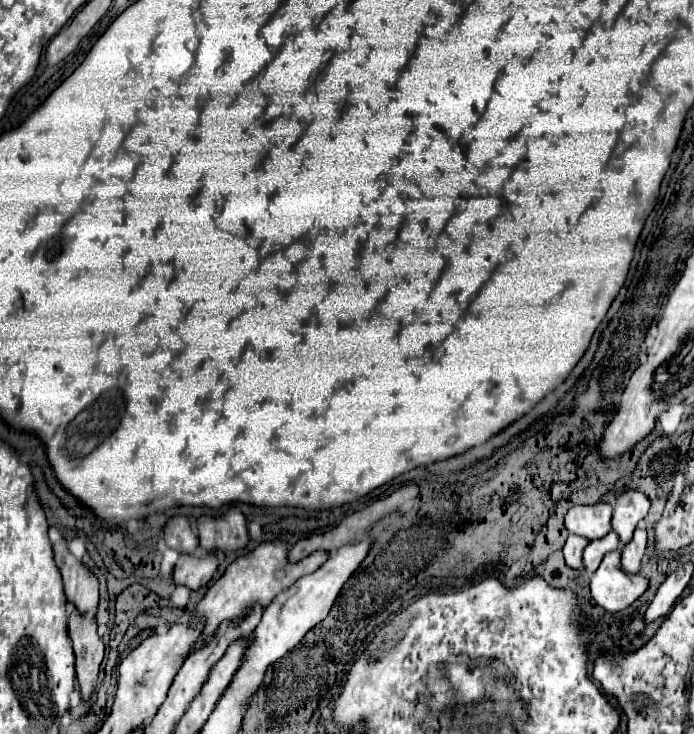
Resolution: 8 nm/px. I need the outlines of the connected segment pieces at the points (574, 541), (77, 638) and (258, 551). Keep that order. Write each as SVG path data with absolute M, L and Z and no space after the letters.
M570 535L566 545L564 545L564 557L566 557L566 565L574 567L574 569L582 569L582 551L586 549L590 541L580 537L580 535Z
M72 609L68 617L68 633L74 645L80 691L84 701L88 701L104 659L104 643L96 633L96 619L92 615L80 613L78 609Z
M278 539L276 541L264 541L256 549L252 549L250 553L238 557L232 565L228 565L224 575L208 589L206 597L196 605L196 611L200 615L206 615L206 629L202 633L202 639L196 643L196 649L212 635L212 631L216 631L216 627L220 623L230 621L230 619L242 621L248 615L248 605L262 603L264 607L268 607L268 603L270 603L270 599L274 599L274 595L288 589L300 577L320 569L320 565L328 559L326 551L316 551L298 563L290 563L288 551L290 549L288 549L286 541L278 541Z

